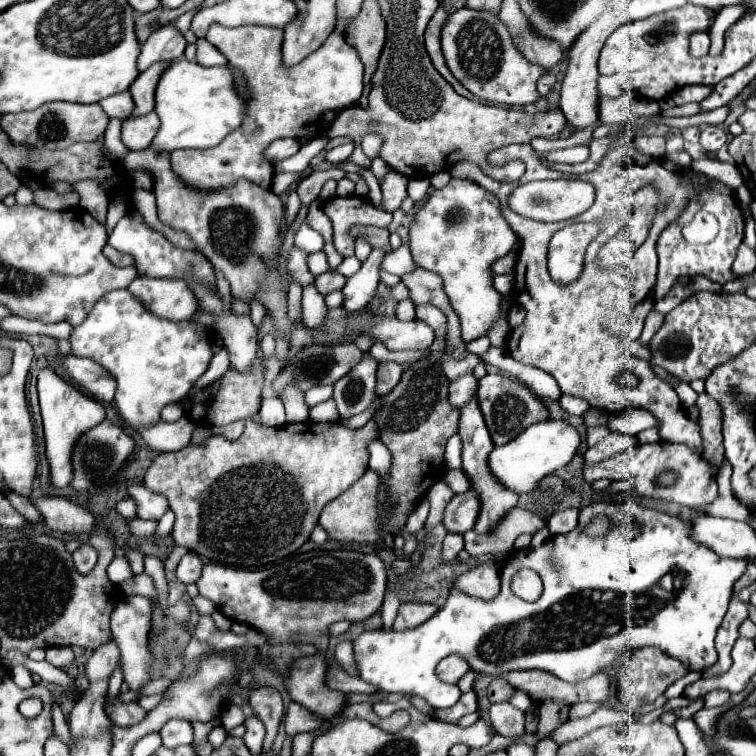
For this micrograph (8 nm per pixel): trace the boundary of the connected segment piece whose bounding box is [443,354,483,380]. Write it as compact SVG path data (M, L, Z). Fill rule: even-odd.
M469 354L469 356L463 358L463 360L455 360L455 358L447 356L447 358L443 360L443 370L445 370L445 374L447 374L449 380L455 380L455 378L467 374L469 370L473 370L473 368L475 368L477 364L481 364L481 362L483 362L483 360L481 360L479 356L475 356L475 354Z

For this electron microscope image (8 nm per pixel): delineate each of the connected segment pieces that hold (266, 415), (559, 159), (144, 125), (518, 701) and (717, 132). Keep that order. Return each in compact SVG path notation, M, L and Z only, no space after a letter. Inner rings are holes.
M277 396L263 400L259 416L265 426L284 426L287 422L283 402Z
M575 146L567 150L549 150L545 158L547 162L557 162L557 164L577 164L577 162L585 162L587 156L589 156L587 146Z
M155 112L139 118L129 118L123 122L121 140L129 150L145 150L151 144L157 130L159 130L159 118Z
M516 689L513 696L511 697L510 703L516 708L526 712L532 705L532 700L527 694L525 694L525 692Z
M703 126L701 146L707 152L717 152L725 142L727 142L727 132L723 126Z

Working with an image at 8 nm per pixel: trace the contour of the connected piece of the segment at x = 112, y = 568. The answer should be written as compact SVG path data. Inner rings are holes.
M115 558L107 568L107 576L109 576L109 580L113 584L119 584L123 580L133 578L133 572L131 572L131 566L129 566L129 562L125 558Z

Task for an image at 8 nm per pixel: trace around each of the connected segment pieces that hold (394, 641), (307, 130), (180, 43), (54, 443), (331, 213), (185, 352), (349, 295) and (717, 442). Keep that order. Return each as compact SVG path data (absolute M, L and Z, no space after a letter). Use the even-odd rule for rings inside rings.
M593 502L581 506L579 524L587 524L589 518L597 514L607 514L613 522L611 532L603 538L591 540L579 530L573 530L557 534L537 548L515 550L501 566L501 590L495 598L483 600L453 586L445 606L425 624L405 632L363 632L353 642L359 678L379 686L379 690L419 696L435 710L441 710L454 706L462 695L457 685L448 685L436 679L435 669L439 660L451 654L459 654L471 668L483 670L483 674L491 676L505 676L511 670L547 670L565 682L583 682L609 666L619 668L619 658L623 658L623 654L631 648L643 646L665 650L665 654L683 662L689 672L713 666L717 662L715 636L727 612L733 584L745 572L747 562L717 556L713 550L691 540L689 522L637 502ZM629 520L635 520L639 526L639 536L633 540L627 538L627 530L631 528ZM549 556L555 556L557 570L551 570ZM521 568L535 570L543 580L543 594L535 602L517 598L509 588L513 574Z
M211 26L207 32L207 40L219 48L219 52L227 58L227 64L235 70L239 70L247 82L247 118L243 120L243 126L239 130L233 130L213 148L205 150L175 150L171 152L171 166L173 172L187 182L187 186L195 186L195 190L221 190L223 186L233 186L239 178L247 178L249 182L259 184L261 188L271 188L273 182L273 162L267 162L263 158L267 146L277 138L319 138L323 136L335 116L351 106L355 106L363 92L363 64L357 56L357 52L343 40L343 34L331 32L329 38L311 52L307 58L299 62L293 68L283 70L281 64L281 42L283 42L283 30L271 28L271 26L241 26L241 28L223 28L223 26Z
M163 26L155 34L151 34L149 40L141 46L141 54L137 58L137 70L145 72L155 62L181 60L185 46L187 46L185 38L173 26Z
M51 368L41 370L37 378L37 390L39 390L39 404L41 404L41 416L43 416L43 428L45 428L51 482L56 488L65 488L69 486L73 475L71 465L73 444L83 432L97 426L105 418L105 408L101 402L95 402L93 398L89 398L87 394L71 386Z
M361 196L329 198L323 210L333 222L333 242L341 256L353 256L353 226L389 226L391 222L389 212L377 210L369 198Z
M127 290L105 294L83 326L73 328L71 334L73 354L93 358L115 376L115 406L125 424L137 432L143 426L153 426L163 406L187 396L195 380L209 368L211 342L213 334L199 334L189 320L167 322L155 318Z
M373 248L369 258L363 262L361 270L351 278L347 278L347 284L343 288L343 294L345 294L343 308L347 312L361 310L361 306L371 304L371 300L375 298L377 284L379 284L379 264L383 256L385 256L383 250Z
M701 394L697 398L699 406L699 428L705 446L705 458L721 468L723 466L723 416L719 410L719 402Z

